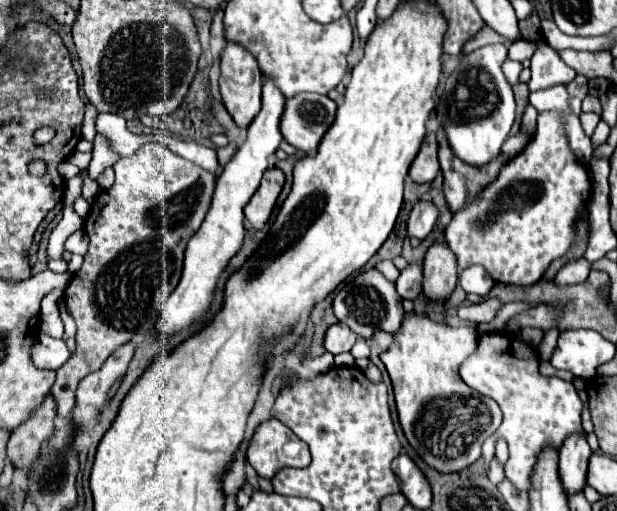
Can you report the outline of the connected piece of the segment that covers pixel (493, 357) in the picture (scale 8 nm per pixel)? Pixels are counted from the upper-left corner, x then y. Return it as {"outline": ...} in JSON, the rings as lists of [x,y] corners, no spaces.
{"outline":[[[510,333],[480,335],[478,349],[462,365],[460,375],[466,385],[470,385],[482,395],[492,397],[500,405],[504,419],[496,435],[504,437],[510,449],[510,459],[506,461],[504,471],[506,477],[520,491],[528,491],[528,477],[540,449],[546,445],[560,447],[570,433],[582,433],[582,401],[572,381],[564,381],[558,377],[542,377],[539,373],[537,353],[532,353],[528,345],[512,349],[514,341],[516,337]]]}

